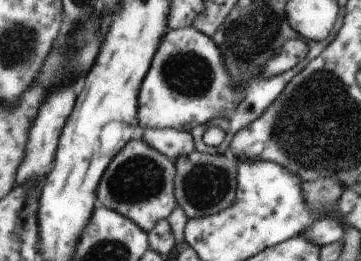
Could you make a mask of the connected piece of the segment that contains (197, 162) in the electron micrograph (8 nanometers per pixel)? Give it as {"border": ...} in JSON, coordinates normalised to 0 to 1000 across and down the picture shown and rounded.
{"border":[[[540,579],[501,590],[479,613],[479,751],[488,789],[512,812],[515,835],[557,835],[629,797],[651,743],[657,621],[632,590],[562,590]]]}

